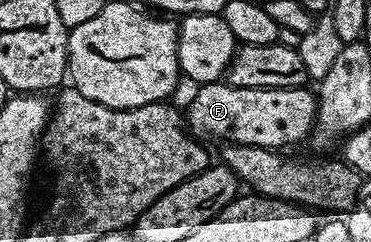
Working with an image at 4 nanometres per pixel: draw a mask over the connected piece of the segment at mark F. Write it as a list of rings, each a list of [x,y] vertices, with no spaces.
[[[228,83],[203,85],[196,90],[187,113],[187,129],[198,138],[218,137],[218,142],[254,145],[280,150],[312,134],[317,120],[317,98],[309,87],[300,89],[256,89]]]

